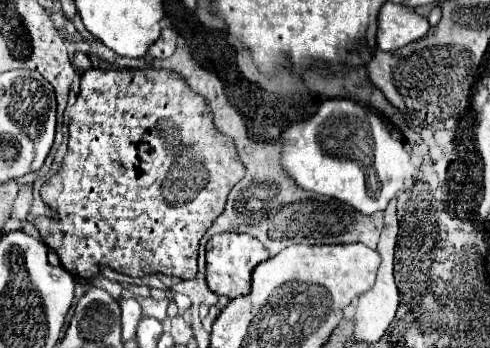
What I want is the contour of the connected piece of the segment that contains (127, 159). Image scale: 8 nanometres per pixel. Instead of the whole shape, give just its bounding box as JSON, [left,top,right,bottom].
[40,67,246,279]

